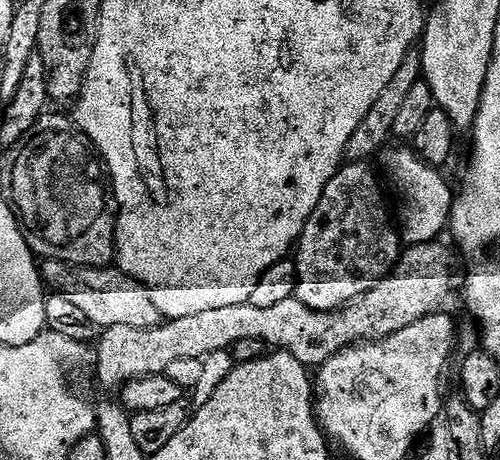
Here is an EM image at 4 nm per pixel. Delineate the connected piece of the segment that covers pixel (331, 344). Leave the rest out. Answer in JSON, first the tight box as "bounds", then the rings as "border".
{"bounds":[94,241,453,389],"border":[[[440,241],[423,243],[401,250],[399,261],[387,277],[374,289],[362,293],[340,311],[315,311],[310,309],[310,305],[302,305],[302,301],[293,297],[267,309],[258,309],[258,305],[251,301],[222,309],[209,309],[207,313],[197,313],[194,317],[169,319],[150,329],[130,329],[130,325],[105,327],[99,332],[98,342],[94,347],[96,375],[100,378],[102,386],[119,389],[135,379],[165,374],[170,365],[174,365],[174,361],[183,361],[185,357],[205,360],[209,355],[229,351],[238,341],[245,340],[262,341],[269,348],[290,353],[303,367],[319,369],[326,361],[330,361],[330,357],[342,353],[348,347],[357,347],[360,343],[376,343],[414,325],[414,321],[422,321],[422,317],[437,314],[443,308],[440,306],[447,301],[448,294],[452,291],[453,248],[443,247],[442,244]]]}

